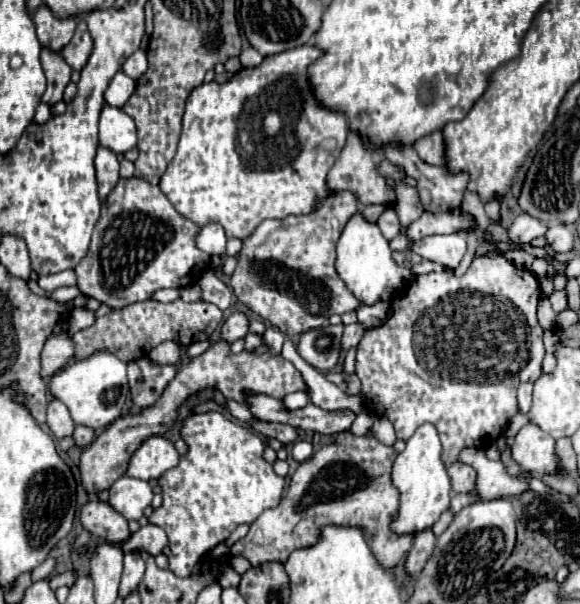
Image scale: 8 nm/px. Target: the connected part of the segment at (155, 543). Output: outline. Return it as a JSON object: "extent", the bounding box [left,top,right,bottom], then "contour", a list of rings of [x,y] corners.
{"extent":[121,525,167,555],"contour":[[[145,525],[141,527],[137,533],[131,535],[131,539],[127,543],[123,543],[121,547],[141,547],[145,551],[149,551],[151,555],[159,555],[163,551],[163,547],[167,545],[167,535],[159,525]]]}

